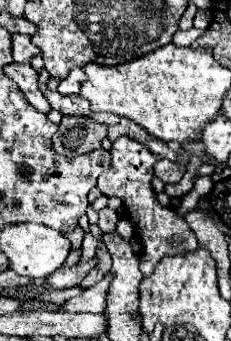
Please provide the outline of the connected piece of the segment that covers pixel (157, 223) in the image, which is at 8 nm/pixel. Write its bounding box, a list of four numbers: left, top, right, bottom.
[97,138,199,260]

